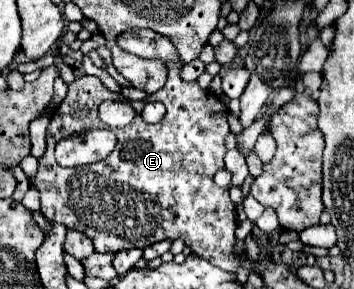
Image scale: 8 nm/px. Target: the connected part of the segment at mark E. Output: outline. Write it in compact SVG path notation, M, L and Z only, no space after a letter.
M131 28L123 32L117 38L119 46L125 48L131 54L139 54L141 58L161 58L167 68L169 68L169 78L167 84L155 94L155 102L165 104L167 112L161 122L157 124L147 124L141 118L141 110L145 102L133 102L135 110L135 120L125 126L125 128L113 128L117 134L119 142L115 150L101 162L97 164L87 164L79 168L63 168L55 162L53 150L61 138L69 136L83 136L87 130L93 128L109 128L105 122L99 120L97 108L103 100L119 100L121 96L109 92L99 78L95 76L83 76L77 78L75 82L69 84L67 98L61 102L61 106L53 112L51 124L47 128L47 152L43 158L39 158L39 172L35 176L35 186L41 192L41 212L45 218L51 222L59 222L65 228L79 230L85 236L91 238L95 244L95 252L121 252L121 250L131 250L131 248L147 248L155 242L161 240L177 240L181 238L185 246L197 254L199 258L205 258L217 268L223 268L227 272L237 272L241 266L241 260L233 254L233 244L235 244L235 206L229 198L229 188L221 188L213 182L213 176L219 168L223 168L223 156L225 156L225 138L229 134L229 124L227 124L227 108L221 100L213 96L209 90L201 90L197 82L183 82L179 78L181 64L179 56L165 40L165 36L159 36L153 30L141 30L141 28Z

